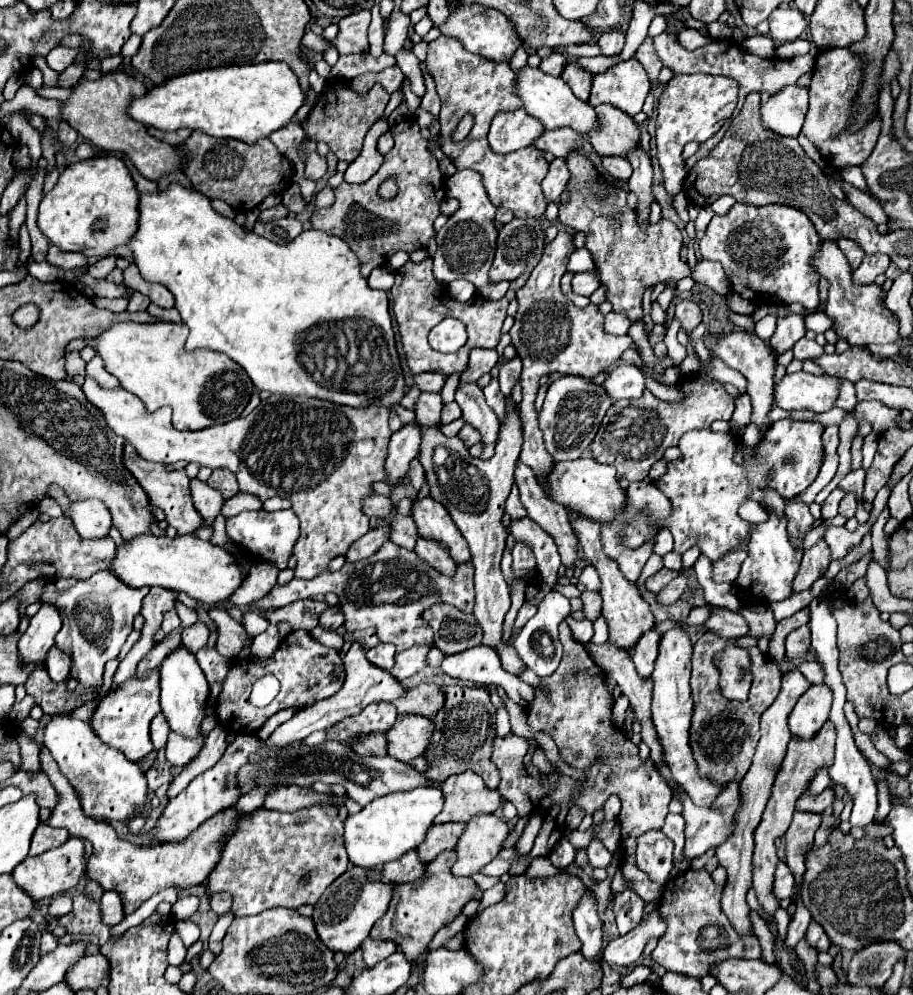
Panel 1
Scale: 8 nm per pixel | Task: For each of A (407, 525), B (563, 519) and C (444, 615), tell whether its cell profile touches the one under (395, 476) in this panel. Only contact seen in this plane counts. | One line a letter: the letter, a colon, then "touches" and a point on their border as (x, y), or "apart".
A: apart
B: apart
C: apart

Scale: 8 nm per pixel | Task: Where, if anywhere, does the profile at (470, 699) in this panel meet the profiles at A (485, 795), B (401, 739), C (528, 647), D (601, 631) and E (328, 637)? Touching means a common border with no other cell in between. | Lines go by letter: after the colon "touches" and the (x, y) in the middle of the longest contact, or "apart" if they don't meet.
A: touches (473, 772)
B: touches (430, 736)
C: apart
D: apart
E: apart

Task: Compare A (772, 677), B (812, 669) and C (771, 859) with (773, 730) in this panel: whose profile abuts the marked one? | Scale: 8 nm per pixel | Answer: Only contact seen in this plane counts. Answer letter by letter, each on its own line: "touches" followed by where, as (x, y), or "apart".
A: touches (759, 729)
B: touches (803, 675)
C: touches (763, 811)

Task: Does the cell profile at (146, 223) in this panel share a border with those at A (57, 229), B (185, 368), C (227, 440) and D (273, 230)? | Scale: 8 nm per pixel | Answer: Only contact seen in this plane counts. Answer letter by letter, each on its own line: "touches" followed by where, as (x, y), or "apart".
A: touches (137, 219)
B: touches (219, 352)
C: touches (330, 400)
D: touches (276, 242)

